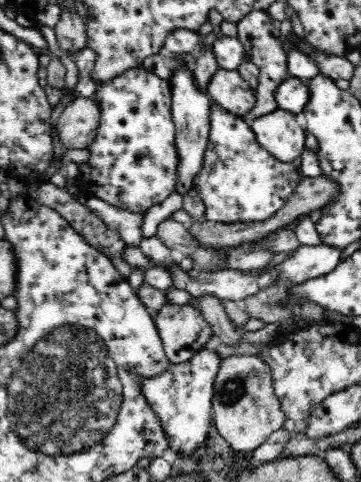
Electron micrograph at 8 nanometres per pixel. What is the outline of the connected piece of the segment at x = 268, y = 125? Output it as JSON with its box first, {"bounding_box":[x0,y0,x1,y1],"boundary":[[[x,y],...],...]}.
{"bounding_box":[250,109,306,162],"boundary":[[[276,109],[250,123],[257,143],[282,162],[290,162],[306,147],[306,129],[300,116]]]}

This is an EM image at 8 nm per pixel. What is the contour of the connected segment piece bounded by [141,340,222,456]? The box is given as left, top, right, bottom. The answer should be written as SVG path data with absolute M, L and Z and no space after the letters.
M217 340L213 341L211 345L198 350L192 360L172 363L168 372L141 382L141 392L160 419L169 447L174 448L177 454L190 456L206 442L208 430L213 423L212 399L215 379L222 362L214 351L214 346L218 343Z

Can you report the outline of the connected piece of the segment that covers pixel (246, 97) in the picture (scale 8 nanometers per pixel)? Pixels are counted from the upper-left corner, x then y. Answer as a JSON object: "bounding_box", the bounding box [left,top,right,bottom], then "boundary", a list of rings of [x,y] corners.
{"bounding_box":[207,68,256,118],"boundary":[[[219,68],[209,78],[207,92],[218,106],[242,118],[256,102],[256,91],[248,86],[237,70]]]}

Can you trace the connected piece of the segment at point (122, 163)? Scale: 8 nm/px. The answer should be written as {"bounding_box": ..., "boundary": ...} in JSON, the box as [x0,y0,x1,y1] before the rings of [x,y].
{"bounding_box":[75,66,178,212],"boundary":[[[138,66],[136,68],[128,68],[126,72],[122,72],[120,76],[114,76],[114,79],[106,84],[97,84],[96,92],[92,97],[98,101],[100,105],[100,126],[96,128],[96,138],[92,140],[88,149],[90,156],[87,162],[78,164],[78,175],[75,184],[78,186],[80,193],[85,196],[98,197],[108,204],[112,204],[118,208],[123,208],[134,212],[147,212],[148,208],[156,206],[164,202],[164,199],[172,192],[176,192],[176,180],[178,180],[178,151],[176,151],[175,143],[175,124],[173,123],[173,116],[171,113],[171,86],[169,79],[164,80],[154,72],[148,72],[146,68]]]}

